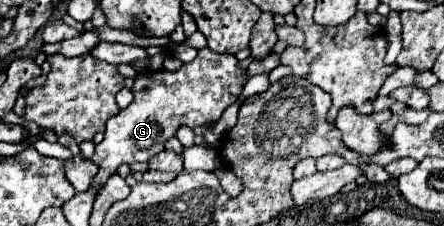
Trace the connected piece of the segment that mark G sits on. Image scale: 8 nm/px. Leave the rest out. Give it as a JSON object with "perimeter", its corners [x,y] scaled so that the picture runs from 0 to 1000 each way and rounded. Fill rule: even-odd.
{"perimeter":[[[473,212],[446,221],[446,248],[401,319],[365,310],[347,354],[306,354],[297,381],[297,460],[243,531],[234,619],[216,637],[212,690],[203,699],[225,743],[203,832],[225,850],[239,796],[257,779],[275,726],[333,717],[369,664],[369,628],[387,611],[405,558],[437,566],[486,540],[500,496],[532,451],[550,363],[554,319],[536,301],[536,265],[523,239],[486,239]]]}

